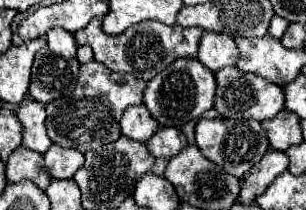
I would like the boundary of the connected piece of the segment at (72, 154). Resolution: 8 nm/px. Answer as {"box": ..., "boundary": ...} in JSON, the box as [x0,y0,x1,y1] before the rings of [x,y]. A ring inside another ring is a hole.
{"box":[44,145,84,179],"boundary":[[[52,145],[44,153],[44,161],[46,161],[46,169],[54,179],[70,179],[84,163],[84,155],[76,149],[64,149],[60,145]]]}

